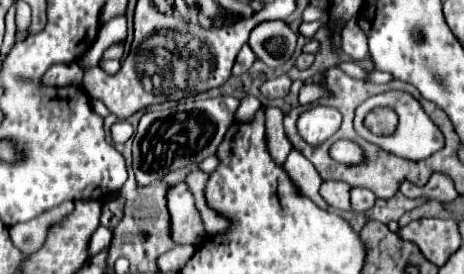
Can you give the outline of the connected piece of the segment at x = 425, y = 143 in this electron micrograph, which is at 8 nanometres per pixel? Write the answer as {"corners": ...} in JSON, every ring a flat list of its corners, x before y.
{"corners":[[387,91,387,93,381,93,381,95,375,95,375,97,369,97,367,101,361,104,355,111,354,128,356,132,359,130,367,133,369,131,364,120,368,112,375,107,391,107,397,115,399,115,399,125,397,129,387,135,387,137,379,137,379,141,375,145,383,147,385,151,389,153,395,153,395,155,403,155,405,159,411,159,411,161,419,161,419,159,427,159,429,155,433,155,435,151,439,151,443,147,443,133,437,129,437,125,429,119,429,115,423,111,421,103,409,95,409,93,403,93,403,91]]}

